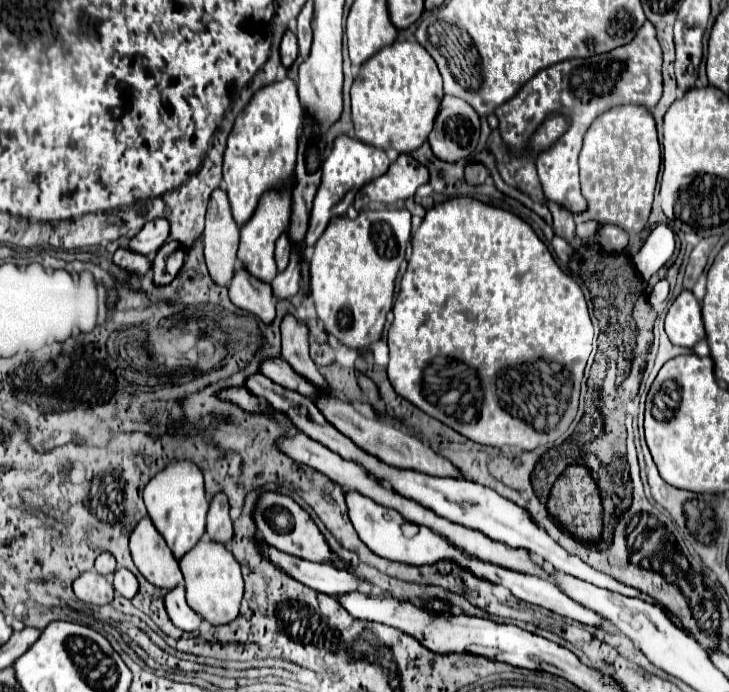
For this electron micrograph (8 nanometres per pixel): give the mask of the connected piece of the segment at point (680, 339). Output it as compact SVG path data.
M682 290L666 314L666 334L676 346L692 348L702 340L704 324L700 314L700 302L690 290Z

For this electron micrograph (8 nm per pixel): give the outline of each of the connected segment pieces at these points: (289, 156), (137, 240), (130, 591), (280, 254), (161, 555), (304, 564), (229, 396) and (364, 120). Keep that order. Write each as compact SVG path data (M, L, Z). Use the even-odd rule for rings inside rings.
M286 78L256 90L246 108L236 116L224 152L224 182L238 226L250 220L260 196L280 186L294 168L298 150L298 130L302 126L302 106L296 94L296 82Z
M156 218L152 222L148 222L132 240L130 240L130 250L146 254L146 256L154 256L162 244L168 240L170 236L170 224L164 218Z
M118 568L114 572L114 590L118 594L122 594L124 598L128 598L128 600L134 598L136 592L138 592L138 580L136 580L136 576L130 570L126 570L126 568Z
M284 232L284 234L276 240L276 264L278 264L278 270L280 270L280 272L288 266L290 250L292 250L292 242L288 240L288 232Z
M144 516L132 530L130 552L140 574L150 584L156 584L156 588L172 590L184 582L176 558L148 516Z
M264 544L262 550L266 558L270 558L278 568L288 572L292 578L324 594L334 596L336 592L352 592L352 588L356 588L358 592L378 592L374 590L372 582L356 580L356 576L348 576L348 572L340 572L338 568L332 568L330 564L312 564L292 554L280 552L268 544Z
M230 388L230 390L222 390L220 392L220 398L222 400L232 400L232 402L236 402L242 410L246 410L246 412L262 412L262 410L266 410L264 406L262 406L262 402L256 398L256 396L252 396L246 388Z
M408 40L384 46L366 60L350 94L356 138L382 150L394 148L400 154L410 154L426 142L444 96L436 62L424 46Z

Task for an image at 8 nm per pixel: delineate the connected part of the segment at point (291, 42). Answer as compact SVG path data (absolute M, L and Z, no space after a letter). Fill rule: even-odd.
M286 30L284 38L282 38L282 46L280 46L280 56L282 56L282 64L288 68L296 56L298 56L298 44L296 44L296 34L292 30Z

